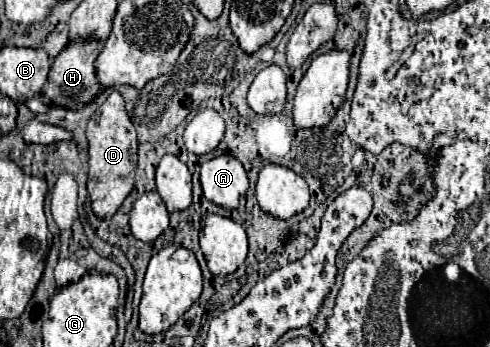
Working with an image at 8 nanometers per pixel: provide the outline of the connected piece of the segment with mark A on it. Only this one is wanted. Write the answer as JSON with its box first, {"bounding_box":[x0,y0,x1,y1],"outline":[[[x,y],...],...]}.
{"bounding_box":[200,154,248,208],"outline":[[[222,154],[204,162],[200,182],[204,196],[222,208],[236,208],[248,192],[246,170],[232,154]]]}

